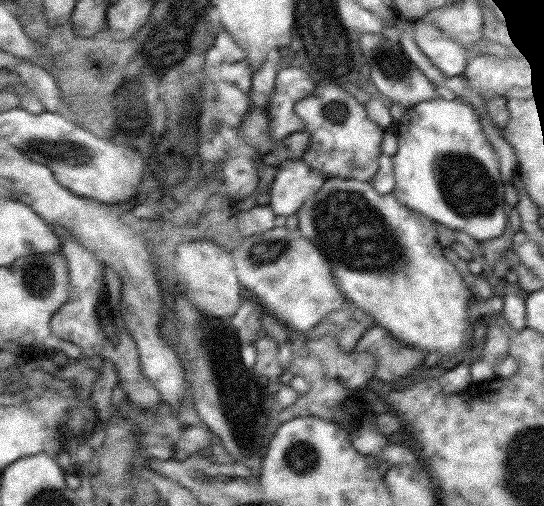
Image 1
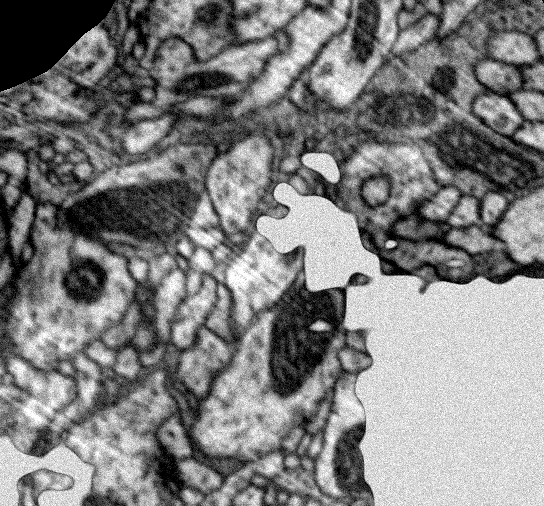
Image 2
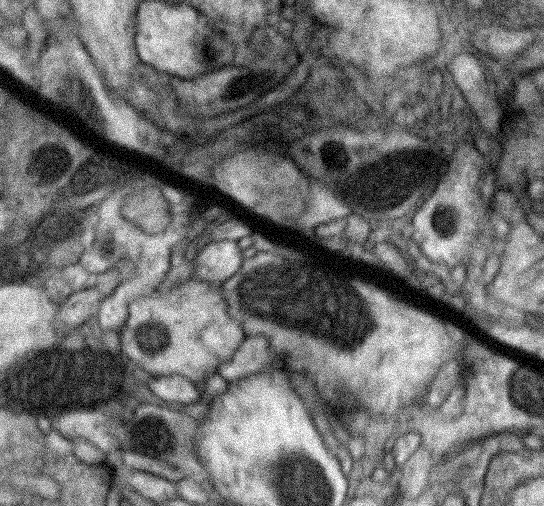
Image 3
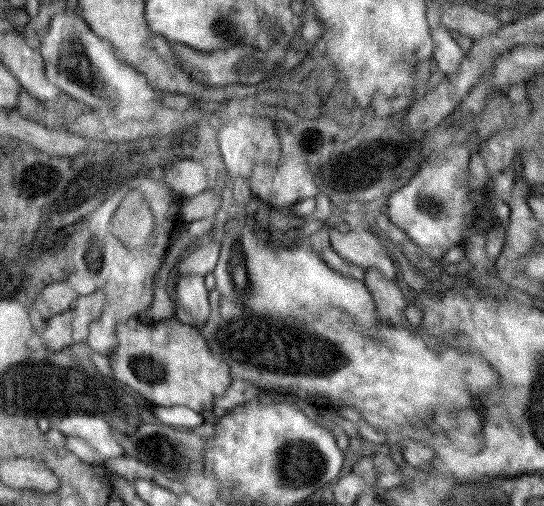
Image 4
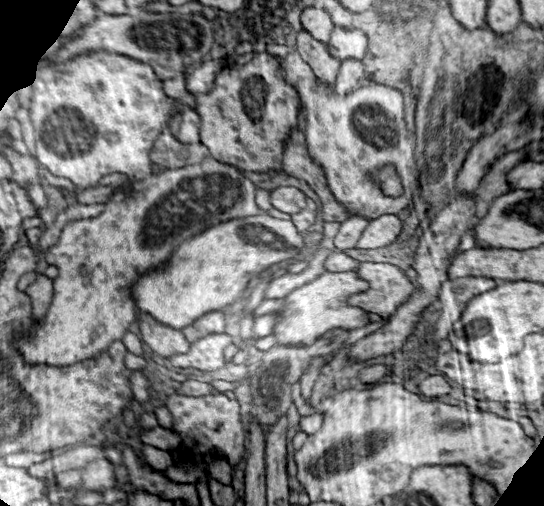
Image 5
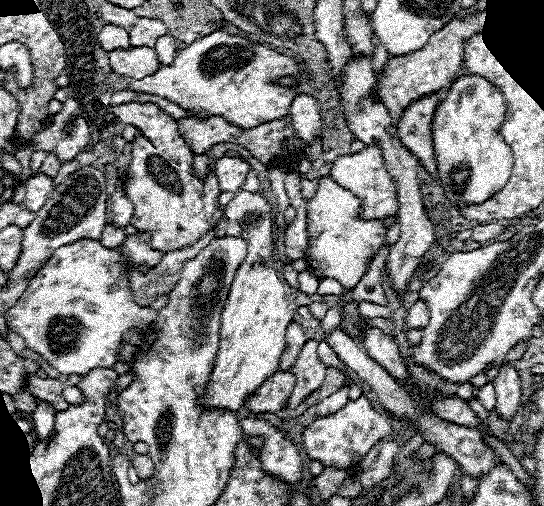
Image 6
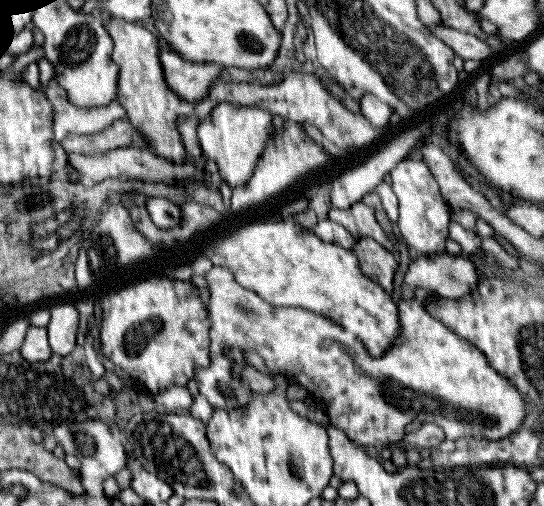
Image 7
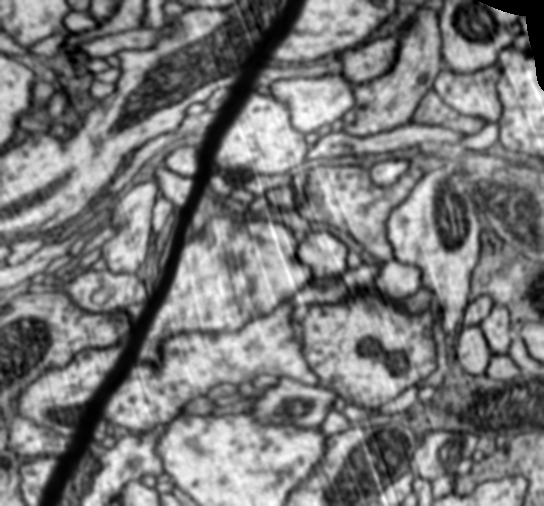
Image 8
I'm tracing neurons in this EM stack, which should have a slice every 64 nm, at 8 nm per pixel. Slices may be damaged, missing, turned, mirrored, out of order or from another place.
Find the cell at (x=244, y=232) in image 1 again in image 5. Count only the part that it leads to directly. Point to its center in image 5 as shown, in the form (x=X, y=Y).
(x=302, y=221)

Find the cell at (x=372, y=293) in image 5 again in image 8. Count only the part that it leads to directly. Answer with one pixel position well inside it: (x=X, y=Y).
(x=316, y=101)

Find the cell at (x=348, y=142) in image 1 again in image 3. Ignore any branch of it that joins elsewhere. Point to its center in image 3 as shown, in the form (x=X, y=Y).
(x=181, y=329)

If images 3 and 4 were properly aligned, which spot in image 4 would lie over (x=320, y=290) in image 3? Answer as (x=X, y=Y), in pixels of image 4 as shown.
(x=281, y=341)

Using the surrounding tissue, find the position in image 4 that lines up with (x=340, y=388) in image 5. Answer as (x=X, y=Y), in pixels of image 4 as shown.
(x=345, y=99)

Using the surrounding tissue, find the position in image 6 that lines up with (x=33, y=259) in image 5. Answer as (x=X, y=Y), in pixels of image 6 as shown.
(x=126, y=455)

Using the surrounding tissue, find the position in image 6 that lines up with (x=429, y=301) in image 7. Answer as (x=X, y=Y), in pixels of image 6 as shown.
(x=252, y=447)

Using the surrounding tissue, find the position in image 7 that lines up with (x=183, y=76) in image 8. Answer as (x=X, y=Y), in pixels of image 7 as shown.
(x=401, y=68)

